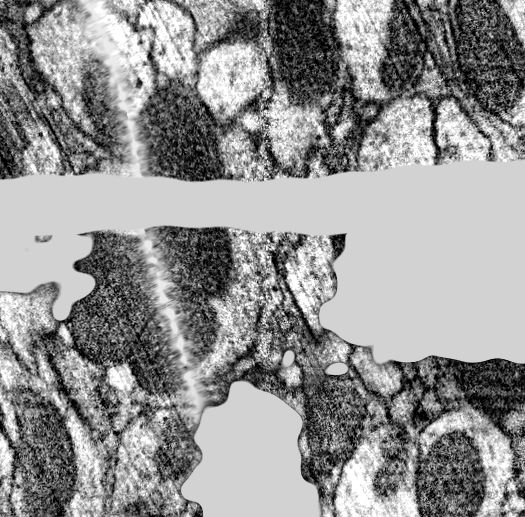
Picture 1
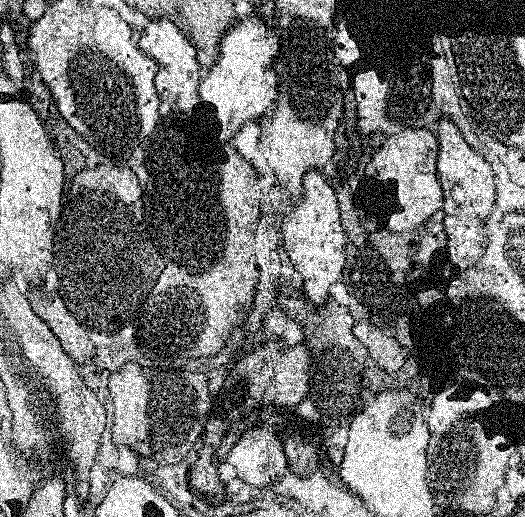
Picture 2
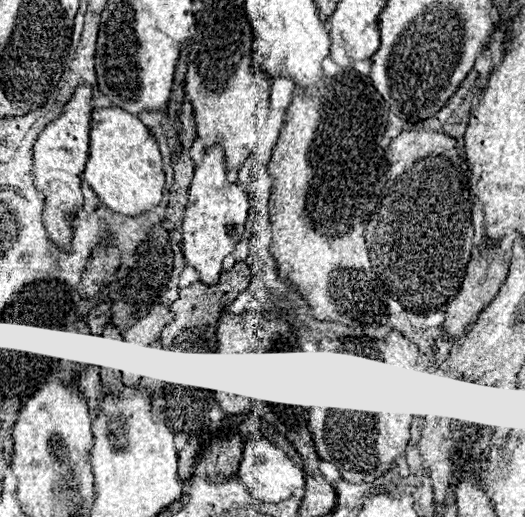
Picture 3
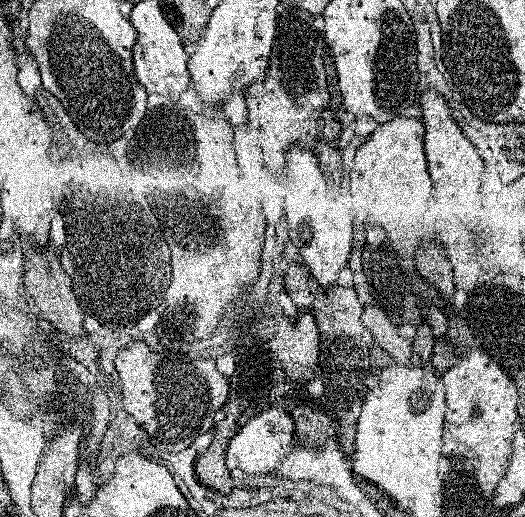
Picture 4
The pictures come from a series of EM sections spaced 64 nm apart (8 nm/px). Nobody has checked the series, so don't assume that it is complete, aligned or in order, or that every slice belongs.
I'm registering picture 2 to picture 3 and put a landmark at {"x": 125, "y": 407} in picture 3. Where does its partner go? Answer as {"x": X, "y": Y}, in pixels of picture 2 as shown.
{"x": 397, "y": 388}

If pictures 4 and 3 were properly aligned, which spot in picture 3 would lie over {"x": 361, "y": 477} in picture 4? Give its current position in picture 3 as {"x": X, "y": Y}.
{"x": 171, "y": 498}

